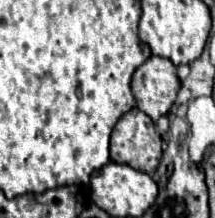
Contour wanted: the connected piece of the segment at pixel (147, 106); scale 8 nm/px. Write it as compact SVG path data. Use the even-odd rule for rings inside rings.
M151 55L133 75L131 89L137 99L137 107L153 121L167 115L175 103L181 81L177 67L165 57Z

